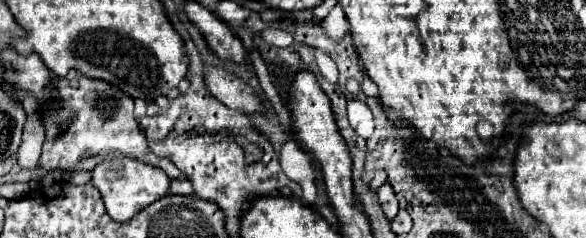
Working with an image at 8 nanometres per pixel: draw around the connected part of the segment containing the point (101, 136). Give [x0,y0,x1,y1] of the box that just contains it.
[39,76,183,180]

